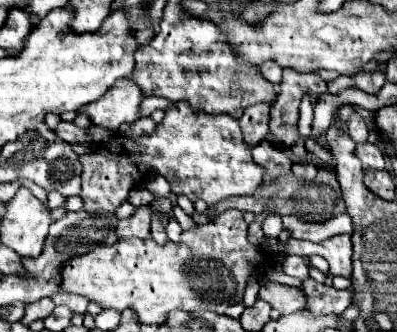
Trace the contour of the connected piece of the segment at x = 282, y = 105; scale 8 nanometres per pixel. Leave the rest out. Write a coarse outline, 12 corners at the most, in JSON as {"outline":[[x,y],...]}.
{"outline":[[286,68],[270,110],[270,138],[294,146],[304,90],[326,92],[318,76]]}

